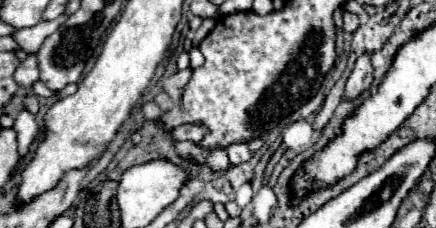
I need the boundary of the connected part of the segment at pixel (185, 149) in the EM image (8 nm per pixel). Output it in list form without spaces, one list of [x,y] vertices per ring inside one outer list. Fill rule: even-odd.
[[[176,142],[176,152],[184,158],[196,158],[196,162],[204,162],[204,152],[198,152],[198,146],[194,142]]]

